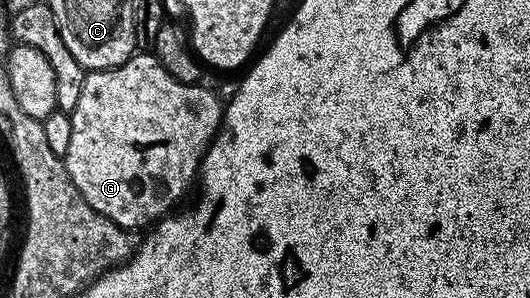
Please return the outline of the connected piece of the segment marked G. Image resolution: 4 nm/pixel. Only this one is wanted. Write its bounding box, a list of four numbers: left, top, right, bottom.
[62,52,222,231]

